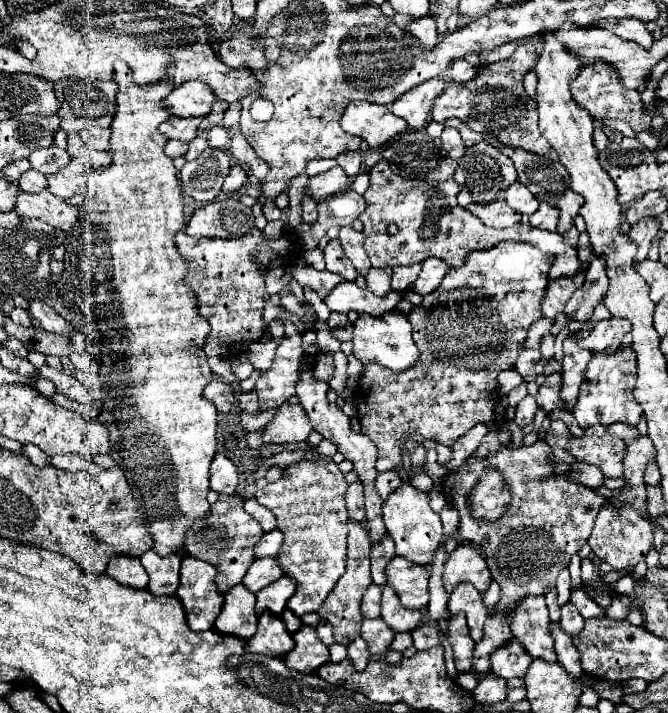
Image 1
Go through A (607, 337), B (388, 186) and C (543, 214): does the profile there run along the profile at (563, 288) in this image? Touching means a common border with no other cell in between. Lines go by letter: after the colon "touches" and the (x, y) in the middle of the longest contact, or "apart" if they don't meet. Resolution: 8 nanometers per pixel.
A: apart
B: touches (565, 277)
C: apart

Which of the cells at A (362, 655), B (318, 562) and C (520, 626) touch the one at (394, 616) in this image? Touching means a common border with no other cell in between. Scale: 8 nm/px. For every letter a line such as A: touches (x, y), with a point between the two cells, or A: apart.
A: apart
B: apart
C: apart

